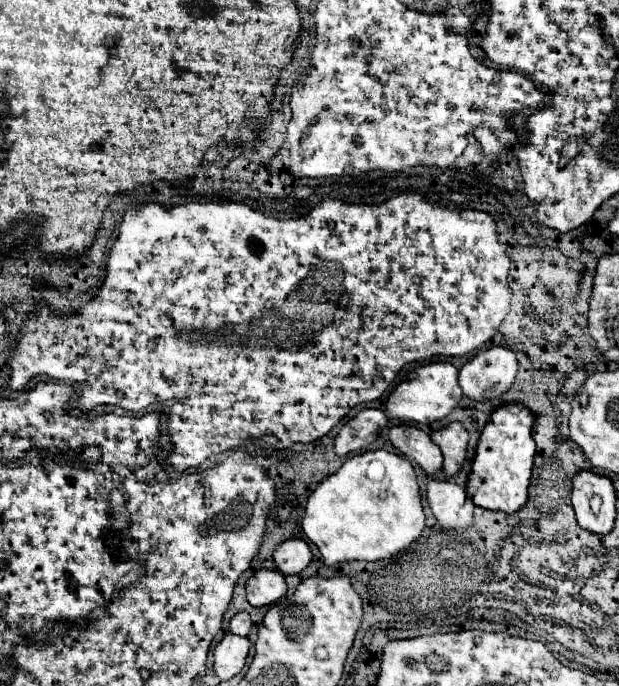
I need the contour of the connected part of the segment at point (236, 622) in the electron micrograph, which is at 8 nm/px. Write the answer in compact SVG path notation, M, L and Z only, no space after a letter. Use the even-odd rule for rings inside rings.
M237 613L231 623L229 623L229 631L241 637L247 637L247 633L251 631L251 617L249 613Z

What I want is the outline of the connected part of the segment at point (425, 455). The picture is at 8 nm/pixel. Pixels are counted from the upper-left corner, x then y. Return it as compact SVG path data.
M395 425L389 431L389 441L395 449L399 449L407 459L415 461L427 475L441 471L443 455L439 447L431 441L431 437L417 427Z

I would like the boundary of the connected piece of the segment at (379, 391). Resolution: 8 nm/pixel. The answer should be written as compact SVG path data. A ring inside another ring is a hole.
M399 193L399 195L393 195L391 199L387 199L383 203L373 203L373 205L369 205L369 203L347 203L347 201L341 201L341 199L325 199L319 205L315 205L309 213L305 213L301 217L291 217L291 219L277 219L277 217L265 215L261 211L251 209L245 203L197 203L197 201L193 201L193 203L173 205L171 209L165 209L159 203L143 203L139 207L131 207L131 209L125 211L125 217L123 217L123 221L119 225L119 237L117 237L117 241L111 247L111 257L107 261L107 273L105 273L105 279L103 279L103 285L101 285L99 293L85 307L81 307L77 311L77 315L69 315L69 317L51 315L49 313L49 305L43 299L35 301L33 303L35 309L29 313L29 317L19 327L17 347L11 349L11 359L7 361L7 367L15 373L15 379L31 379L31 377L37 377L37 375L47 375L51 379L61 379L61 381L69 381L69 383L79 385L81 387L81 397L77 401L85 401L85 405L75 405L75 407L81 409L83 413L93 411L97 401L99 401L99 405L117 405L117 407L123 407L127 411L141 411L141 409L147 409L147 405L159 405L159 403L167 405L169 421L171 421L169 423L169 437L173 445L172 452L167 458L167 463L176 472L182 473L190 467L200 467L211 455L217 455L217 453L223 453L223 451L239 447L236 439L247 439L247 437L261 439L265 435L273 435L279 441L279 449L291 449L295 443L317 441L323 435L327 435L351 411L351 407L355 407L359 403L369 403L369 401L379 399L391 387L395 375L399 373L399 369L403 365L413 363L413 361L427 361L429 357L435 357L435 355L455 357L455 355L465 355L465 353L471 353L471 351L479 349L485 341L489 341L497 333L497 327L501 325L501 321L505 319L505 315L509 311L511 289L507 285L507 271L509 271L509 257L505 253L505 247L497 241L495 221L493 221L493 217L489 213L475 211L475 209L447 209L447 207L431 201L423 193Z

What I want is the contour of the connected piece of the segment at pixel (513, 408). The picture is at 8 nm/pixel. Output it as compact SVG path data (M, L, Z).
M505 403L491 413L487 425L481 431L477 451L471 463L471 473L465 485L469 499L477 507L515 513L525 505L535 457L535 441L531 437L531 427L533 413L521 403Z

